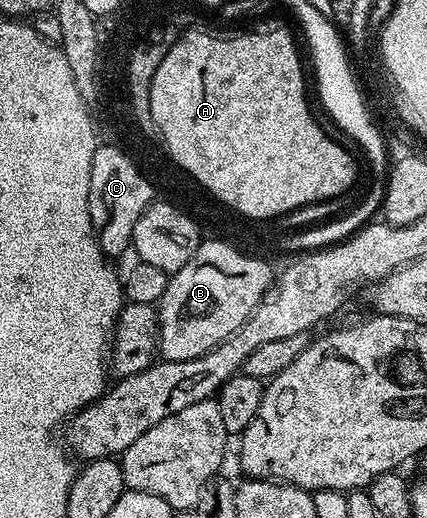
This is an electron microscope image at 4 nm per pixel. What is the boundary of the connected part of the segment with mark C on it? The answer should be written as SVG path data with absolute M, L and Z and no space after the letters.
M102 144L95 148L92 155L88 207L98 234L98 242L107 258L115 259L125 249L131 248L136 219L140 219L142 212L150 206L148 199L152 185L139 169L137 160L133 156L130 158L124 150L117 149L114 145Z

